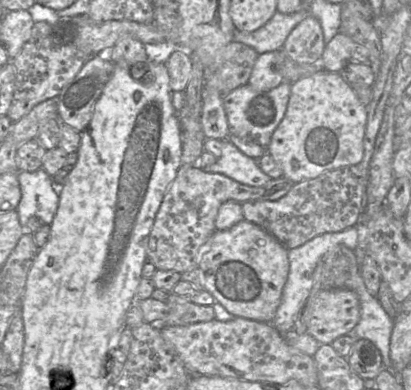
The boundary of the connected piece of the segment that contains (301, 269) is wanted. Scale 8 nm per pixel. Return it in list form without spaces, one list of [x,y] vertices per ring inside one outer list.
[[[355,226],[348,227],[339,232],[329,232],[318,235],[301,246],[288,249],[289,274],[284,285],[280,304],[271,324],[285,338],[287,343],[299,351],[313,356],[320,346],[320,343],[311,335],[304,333],[301,335],[291,335],[291,330],[299,312],[302,311],[307,300],[312,296],[313,272],[318,262],[323,256],[336,245],[345,245],[354,251],[358,264],[361,266],[364,257],[367,255],[362,247],[358,246],[358,230]]]

